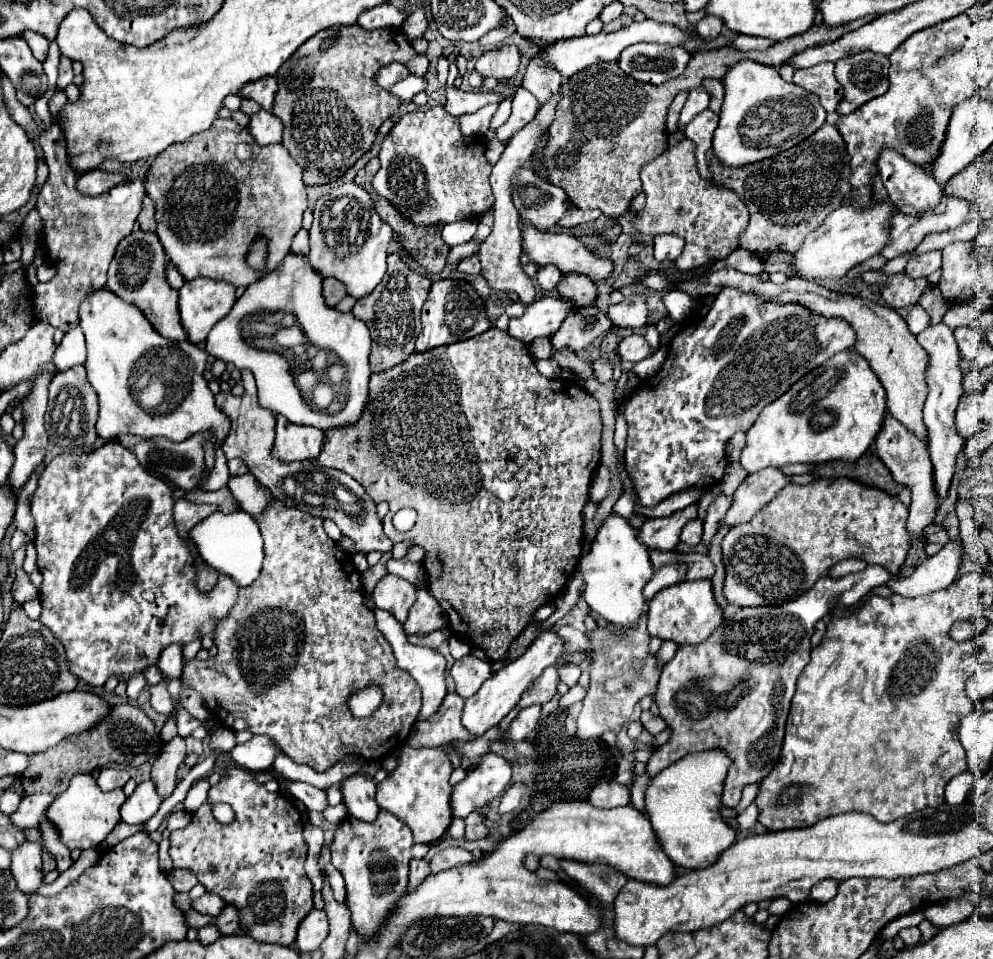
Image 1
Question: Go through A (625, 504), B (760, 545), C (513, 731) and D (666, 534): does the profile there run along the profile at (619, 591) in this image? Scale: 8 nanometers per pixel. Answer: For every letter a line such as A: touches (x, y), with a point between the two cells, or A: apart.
A: touches (621, 516)
B: apart
C: apart
D: touches (642, 542)

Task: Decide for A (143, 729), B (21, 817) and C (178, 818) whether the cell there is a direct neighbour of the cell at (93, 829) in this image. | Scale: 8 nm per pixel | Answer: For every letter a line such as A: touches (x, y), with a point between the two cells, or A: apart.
A: touches (71, 780)
B: touches (48, 805)
C: apart

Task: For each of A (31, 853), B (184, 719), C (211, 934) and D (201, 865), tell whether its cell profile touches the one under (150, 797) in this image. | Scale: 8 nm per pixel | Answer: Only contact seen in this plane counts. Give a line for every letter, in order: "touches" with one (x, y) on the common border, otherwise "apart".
A: apart
B: apart
C: apart
D: apart

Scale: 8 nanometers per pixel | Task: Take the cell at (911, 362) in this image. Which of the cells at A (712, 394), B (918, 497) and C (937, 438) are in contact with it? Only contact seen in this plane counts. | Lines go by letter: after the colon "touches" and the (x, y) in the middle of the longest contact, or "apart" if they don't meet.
A: touches (793, 302)
B: touches (906, 428)
C: touches (927, 386)

